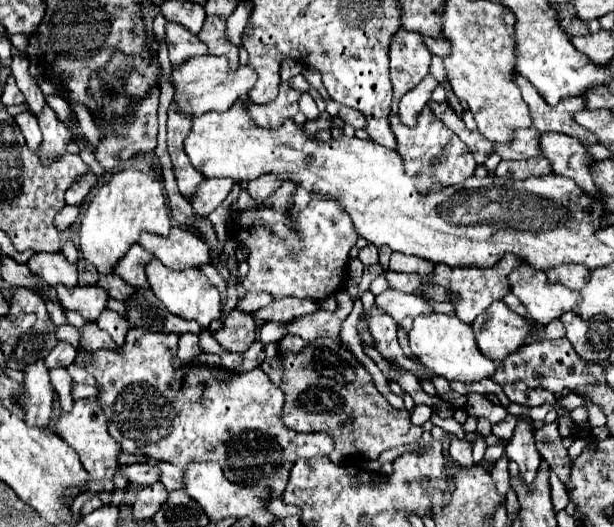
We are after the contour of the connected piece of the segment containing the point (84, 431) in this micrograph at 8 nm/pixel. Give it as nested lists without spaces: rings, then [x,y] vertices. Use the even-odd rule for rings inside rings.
[[[89,397],[75,401],[69,413],[61,411],[61,415],[53,421],[53,429],[79,453],[81,463],[89,473],[89,481],[85,485],[87,491],[113,491],[113,475],[121,447],[117,447],[117,441],[113,441],[113,437],[107,431],[107,419],[101,413],[101,405],[97,405],[97,399]]]

